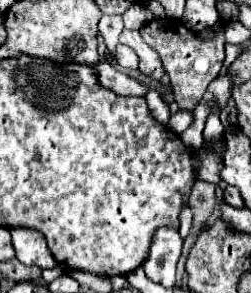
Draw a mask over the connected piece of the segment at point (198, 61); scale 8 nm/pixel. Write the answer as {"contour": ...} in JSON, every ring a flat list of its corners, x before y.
{"contour":[[163,18,143,26,143,40,159,52,163,68,171,78,173,94,179,108,195,108,207,90,209,82,219,76,219,66,225,58,226,40,223,38,223,32,217,34,213,40,199,40,197,34,185,28,185,24,181,24,179,20]]}

